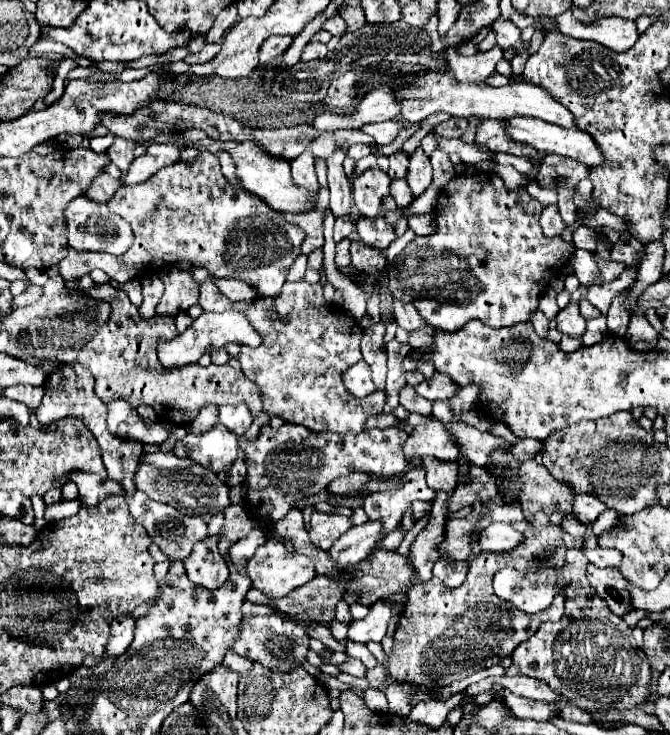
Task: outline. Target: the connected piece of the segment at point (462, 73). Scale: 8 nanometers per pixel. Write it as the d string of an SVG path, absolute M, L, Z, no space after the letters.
M499 46L477 56L461 56L457 48L447 48L445 52L449 60L449 70L455 80L469 84L483 84L495 72L495 64L503 58L503 50Z

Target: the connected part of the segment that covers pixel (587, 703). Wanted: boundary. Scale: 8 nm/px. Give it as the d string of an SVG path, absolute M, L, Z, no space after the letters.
M567 550L567 560L561 570L539 570L539 572L517 572L513 568L501 568L493 578L495 594L501 600L511 602L515 608L523 612L539 612L545 610L553 596L563 592L565 596L575 596L565 601L565 614L559 622L545 622L541 628L519 648L515 648L513 664L519 666L521 674L535 676L545 680L555 692L559 692L571 704L587 710L589 714L603 714L607 710L625 710L639 708L645 704L647 694L651 690L651 666L645 660L645 652L631 638L631 628L619 616L613 616L607 603L589 584L586 571L589 560L583 550Z

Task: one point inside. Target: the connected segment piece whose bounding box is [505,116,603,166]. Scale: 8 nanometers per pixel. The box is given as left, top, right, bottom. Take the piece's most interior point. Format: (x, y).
(548, 138)

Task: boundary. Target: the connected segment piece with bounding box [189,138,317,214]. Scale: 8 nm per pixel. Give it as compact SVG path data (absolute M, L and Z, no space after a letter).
M205 138L205 140L201 140L197 144L189 144L189 146L197 146L199 150L209 150L209 152L227 150L233 156L235 164L237 164L237 176L241 180L241 186L247 192L259 194L259 198L265 204L269 204L273 210L277 210L277 212L301 214L301 212L309 212L309 210L317 208L317 198L315 200L307 200L307 192L303 192L303 188L295 186L295 182L291 178L291 172L289 172L289 162L283 160L283 158L269 156L257 144L251 144L251 142L243 142L243 144L237 144L237 142L219 142L219 140L213 140L213 138Z

